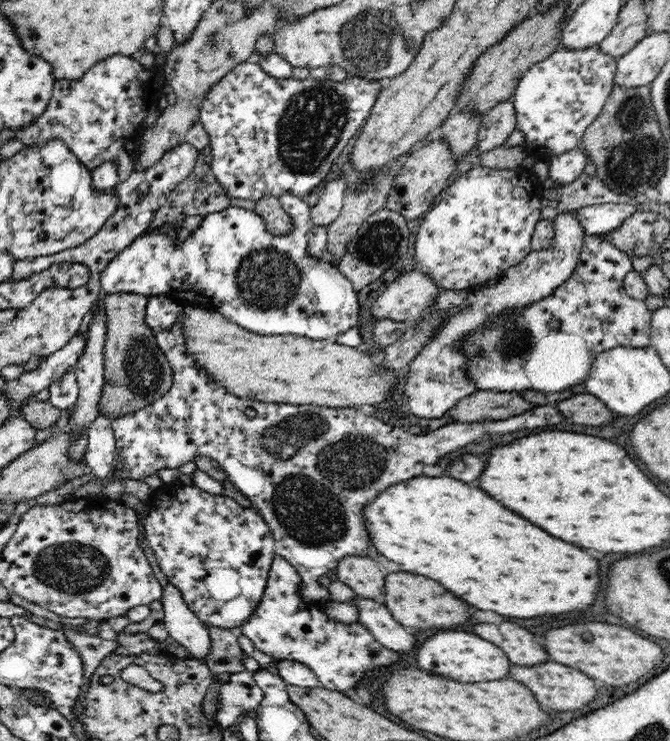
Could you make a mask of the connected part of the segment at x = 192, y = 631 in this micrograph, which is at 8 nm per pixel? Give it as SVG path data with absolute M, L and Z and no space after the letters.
M169 581L162 588L160 602L164 610L162 622L168 630L170 640L180 643L198 661L205 663L211 648L211 639L205 624L190 610L182 593Z

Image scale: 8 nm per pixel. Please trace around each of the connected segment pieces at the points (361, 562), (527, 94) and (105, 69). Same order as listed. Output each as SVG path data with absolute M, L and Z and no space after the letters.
M346 556L334 568L336 581L349 586L356 596L368 599L384 594L386 570L380 562L364 556Z
M598 45L591 49L568 50L559 47L546 60L535 64L520 79L512 96L516 111L516 129L524 133L524 147L539 155L562 156L580 145L586 129L598 118L613 89L612 78L617 59L600 53Z
M121 54L109 56L95 64L78 80L57 80L53 86L53 93L46 110L35 120L33 125L18 132L17 138L28 148L42 148L48 142L60 140L91 172L100 168L104 162L117 165L119 180L126 181L138 170L137 152L140 151L139 138L146 127L144 120L148 118L149 109L159 109L158 92L163 92L165 85L164 65L154 63L148 68L134 57Z

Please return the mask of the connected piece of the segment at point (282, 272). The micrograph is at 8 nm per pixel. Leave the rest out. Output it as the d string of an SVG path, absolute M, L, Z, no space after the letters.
M294 196L294 219L298 222L298 226L294 227L294 232L278 235L272 234L266 226L266 221L262 215L258 215L256 210L250 211L244 208L230 206L221 212L214 212L206 216L202 224L190 232L184 240L177 240L177 234L181 229L181 221L170 222L166 226L158 226L154 230L147 229L141 236L132 240L132 242L121 250L106 266L106 269L101 273L101 290L103 295L114 294L114 292L134 292L151 297L156 295L166 295L182 305L196 304L208 307L223 314L229 321L240 325L246 330L252 330L260 335L298 335L312 340L327 340L334 342L335 337L350 328L356 327L358 324L358 297L350 280L347 280L339 271L336 264L324 262L320 256L312 256L308 250L308 232L310 232L316 224L312 219L312 208L306 204L302 197Z

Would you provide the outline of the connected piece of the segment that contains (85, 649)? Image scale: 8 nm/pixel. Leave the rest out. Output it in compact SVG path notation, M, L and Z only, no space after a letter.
M63 625L63 634L68 641L76 648L80 657L84 659L84 672L86 673L86 684L84 685L84 695L88 691L88 682L97 666L102 663L116 648L115 640L105 640L97 635L80 633L76 628L69 628Z

